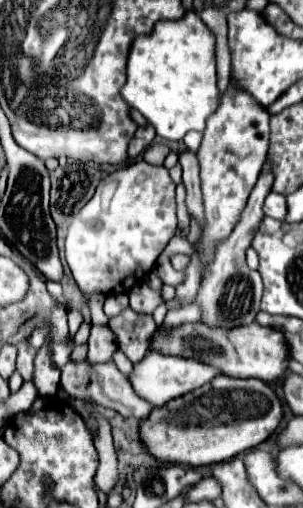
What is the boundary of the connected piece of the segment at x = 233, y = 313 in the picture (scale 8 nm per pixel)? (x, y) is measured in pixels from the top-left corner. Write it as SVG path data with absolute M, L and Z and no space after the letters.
M266 161L264 169L258 177L258 183L254 185L248 205L242 213L240 223L236 225L236 229L232 231L232 235L228 237L228 241L222 241L220 249L216 251L214 263L212 263L212 273L210 277L202 283L200 291L198 291L198 299L196 303L204 309L204 315L200 321L212 325L212 327L236 327L236 325L248 325L256 319L256 313L260 311L260 297L262 297L262 279L258 271L252 271L246 265L246 251L252 245L252 239L264 219L264 199L266 195L272 191L272 183L274 183L274 173L272 173L272 165Z

